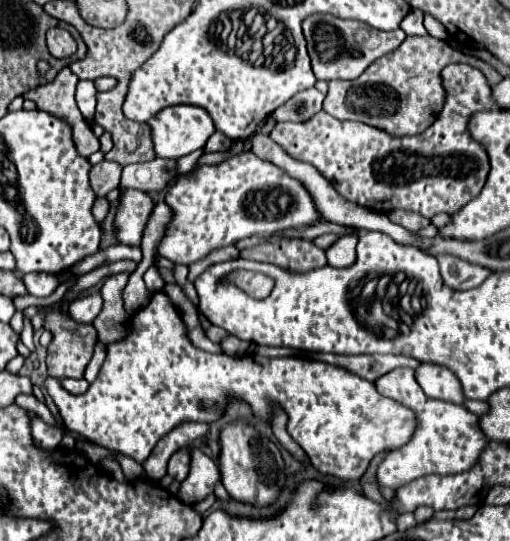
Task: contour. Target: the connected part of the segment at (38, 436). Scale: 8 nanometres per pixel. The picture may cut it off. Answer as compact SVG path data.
M33 417L31 421L31 431L33 431L33 439L37 443L37 447L41 449L47 449L47 451L53 451L61 445L61 439L65 437L63 429L55 427L55 425L47 425L43 419L39 417Z

